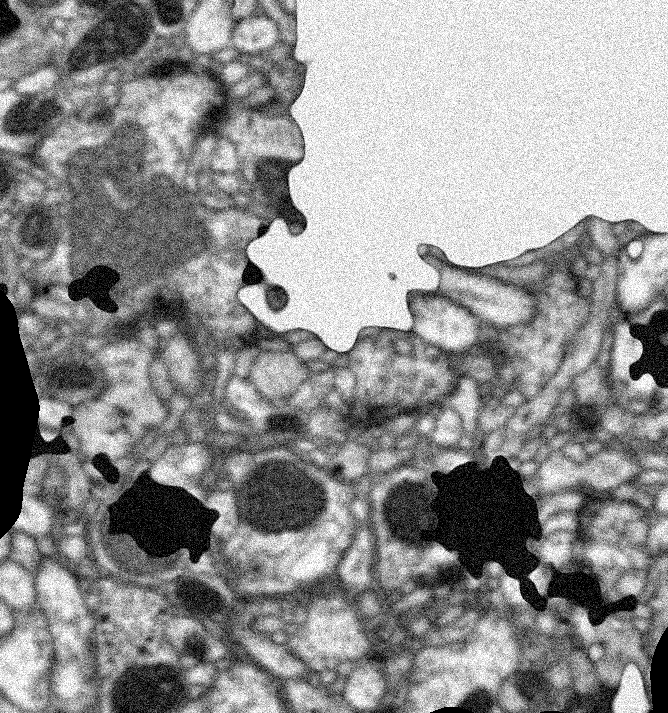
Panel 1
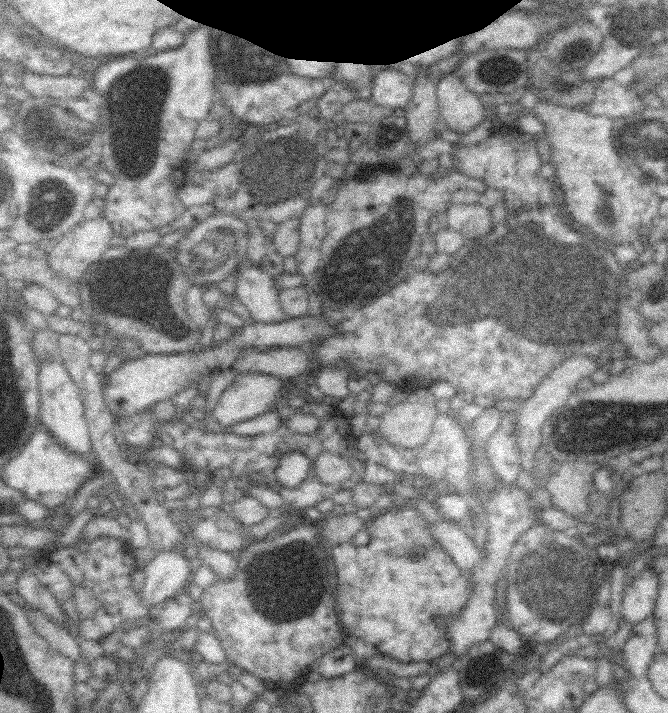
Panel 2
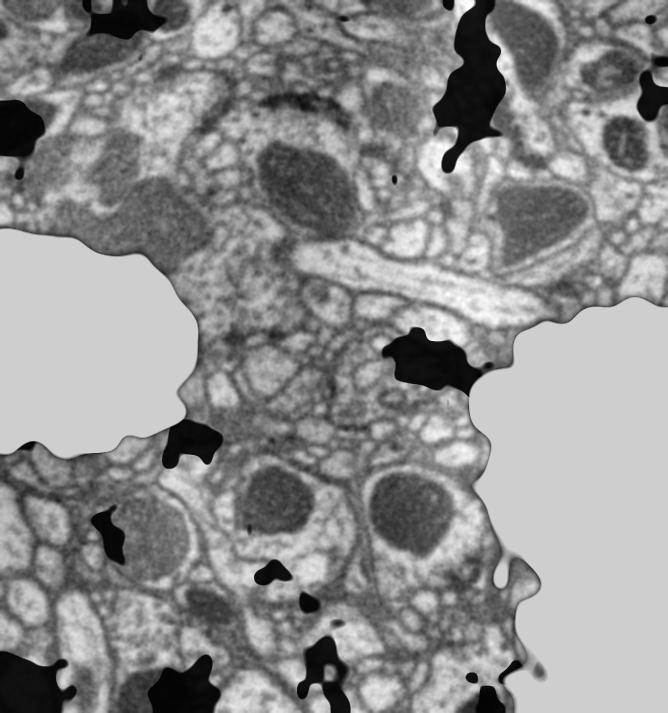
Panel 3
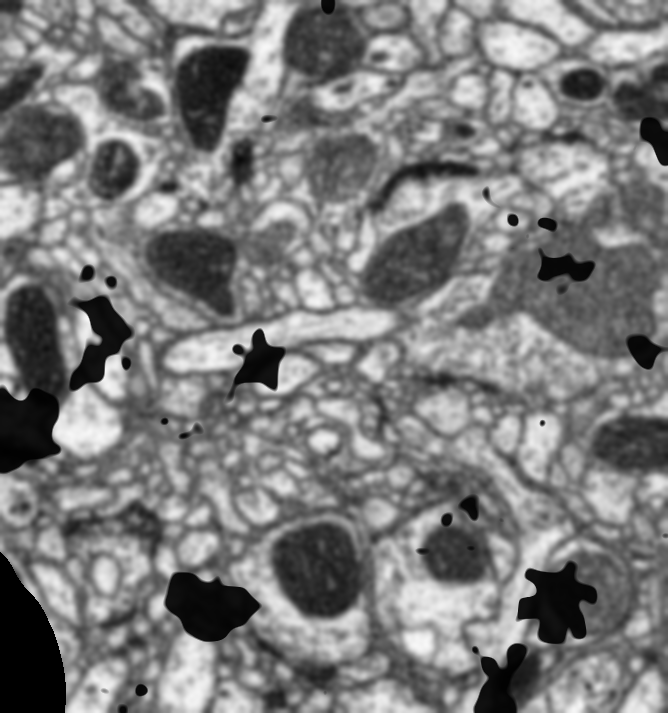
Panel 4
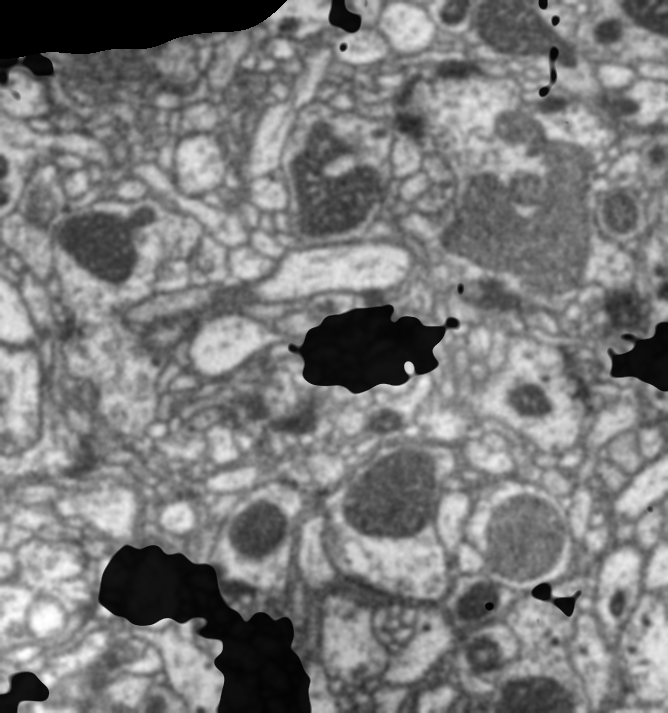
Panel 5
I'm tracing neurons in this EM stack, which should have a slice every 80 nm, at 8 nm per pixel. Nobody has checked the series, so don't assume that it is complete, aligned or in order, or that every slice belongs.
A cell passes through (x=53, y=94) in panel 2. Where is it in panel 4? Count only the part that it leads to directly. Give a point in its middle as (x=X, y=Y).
(x=110, y=32)

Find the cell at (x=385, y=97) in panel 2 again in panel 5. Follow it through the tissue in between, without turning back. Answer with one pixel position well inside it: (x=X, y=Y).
(x=365, y=45)

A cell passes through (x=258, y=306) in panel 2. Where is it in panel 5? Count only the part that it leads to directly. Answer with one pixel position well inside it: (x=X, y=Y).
(x=245, y=264)

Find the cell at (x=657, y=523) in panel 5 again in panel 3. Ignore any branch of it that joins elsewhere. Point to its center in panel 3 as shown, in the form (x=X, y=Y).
(x=47, y=567)

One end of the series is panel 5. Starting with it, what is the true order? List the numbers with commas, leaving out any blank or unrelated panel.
5, 1, 3, 4, 2

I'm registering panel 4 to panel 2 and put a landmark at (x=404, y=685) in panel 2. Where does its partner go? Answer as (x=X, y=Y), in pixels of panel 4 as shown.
(x=435, y=703)

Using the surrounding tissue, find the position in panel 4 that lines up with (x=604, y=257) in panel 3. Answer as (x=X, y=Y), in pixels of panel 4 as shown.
(x=131, y=296)

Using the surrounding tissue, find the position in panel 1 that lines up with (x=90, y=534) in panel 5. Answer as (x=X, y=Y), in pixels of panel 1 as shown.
(x=577, y=500)

